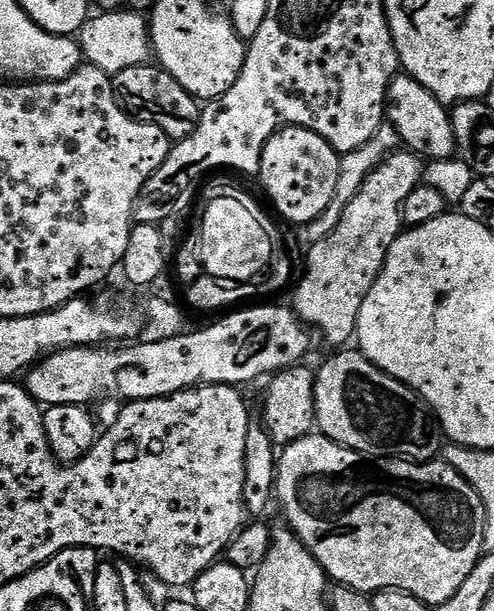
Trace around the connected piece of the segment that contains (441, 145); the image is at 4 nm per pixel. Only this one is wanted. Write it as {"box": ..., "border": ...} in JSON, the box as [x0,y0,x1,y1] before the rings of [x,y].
{"box":[385,74,457,161],"border":[[[398,74],[391,82],[385,99],[387,123],[397,132],[398,141],[408,151],[424,158],[426,161],[452,161],[457,156],[455,130],[451,130],[450,109],[431,94],[419,82],[404,74]]]}

